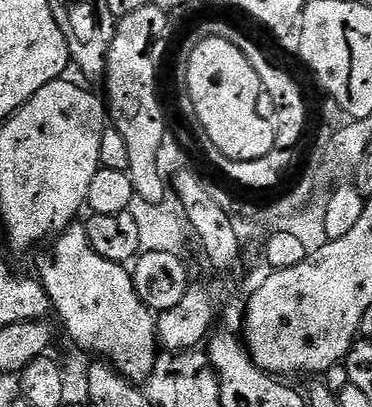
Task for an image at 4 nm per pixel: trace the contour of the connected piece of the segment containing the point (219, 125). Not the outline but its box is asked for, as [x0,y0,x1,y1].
[187,37,275,162]

